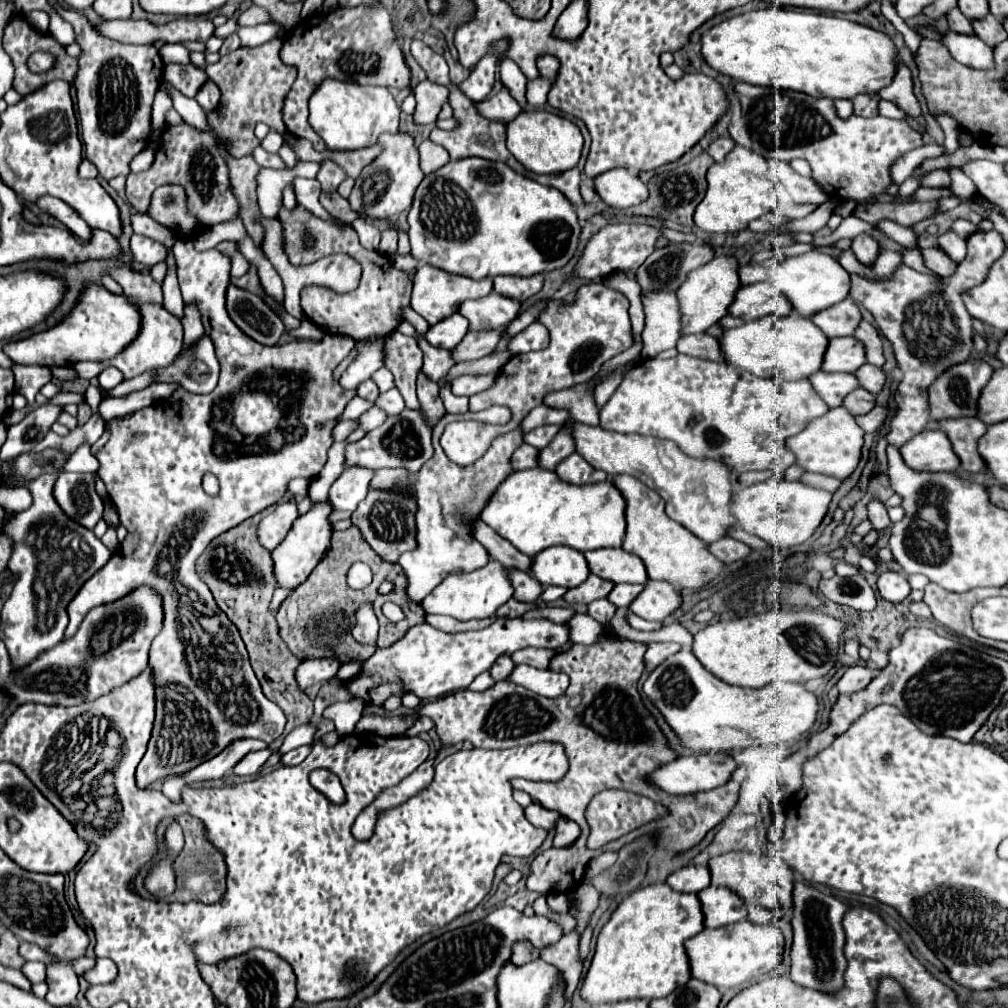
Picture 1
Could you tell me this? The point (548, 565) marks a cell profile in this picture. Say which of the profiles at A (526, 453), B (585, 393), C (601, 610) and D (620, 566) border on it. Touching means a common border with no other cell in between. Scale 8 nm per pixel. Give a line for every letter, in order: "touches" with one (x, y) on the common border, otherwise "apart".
A: apart
B: apart
C: apart
D: touches (587, 563)

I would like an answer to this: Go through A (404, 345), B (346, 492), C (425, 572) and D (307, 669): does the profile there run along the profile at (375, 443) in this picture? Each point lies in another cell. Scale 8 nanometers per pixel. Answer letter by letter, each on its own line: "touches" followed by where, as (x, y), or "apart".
A: touches (411, 409)
B: touches (361, 466)
C: touches (432, 454)
D: apart

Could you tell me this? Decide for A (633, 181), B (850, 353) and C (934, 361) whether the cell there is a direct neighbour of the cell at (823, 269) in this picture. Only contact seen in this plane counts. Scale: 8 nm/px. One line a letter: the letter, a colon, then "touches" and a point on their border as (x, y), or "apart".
A: apart
B: apart
C: touches (850, 286)

